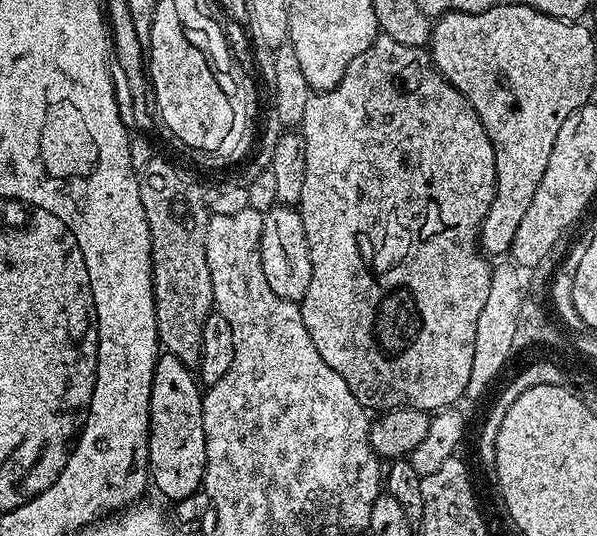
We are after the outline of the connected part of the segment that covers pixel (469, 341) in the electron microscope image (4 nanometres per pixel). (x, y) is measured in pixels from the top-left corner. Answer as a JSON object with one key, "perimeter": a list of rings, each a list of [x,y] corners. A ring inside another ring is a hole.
{"perimeter":[[[378,34],[373,44],[363,53],[359,53],[359,57],[355,57],[355,61],[351,61],[351,65],[347,65],[347,73],[343,75],[343,81],[336,89],[314,94],[307,101],[307,113],[303,113],[299,134],[306,143],[306,173],[304,174],[299,212],[303,221],[303,230],[306,234],[307,249],[310,250],[311,261],[311,283],[299,306],[303,321],[307,325],[307,333],[311,333],[311,341],[315,341],[315,349],[319,349],[319,357],[323,357],[323,361],[327,361],[327,365],[331,365],[331,369],[335,369],[335,373],[339,373],[339,377],[343,377],[343,381],[347,381],[347,389],[351,389],[351,393],[355,393],[357,400],[370,412],[384,413],[395,411],[399,407],[414,407],[416,411],[436,413],[442,409],[452,408],[457,405],[460,399],[466,398],[465,390],[471,381],[471,361],[475,361],[475,333],[479,329],[479,313],[483,313],[483,304],[487,302],[487,293],[491,293],[493,268],[485,252],[481,250],[479,240],[481,226],[487,217],[487,211],[491,209],[491,201],[495,197],[497,178],[495,177],[495,149],[491,145],[491,137],[487,137],[487,129],[483,129],[483,121],[479,121],[479,117],[473,106],[467,101],[467,97],[463,97],[463,93],[459,93],[459,89],[455,89],[455,85],[451,85],[437,72],[428,50],[411,45],[399,45],[399,41],[391,41],[391,37]]]}

